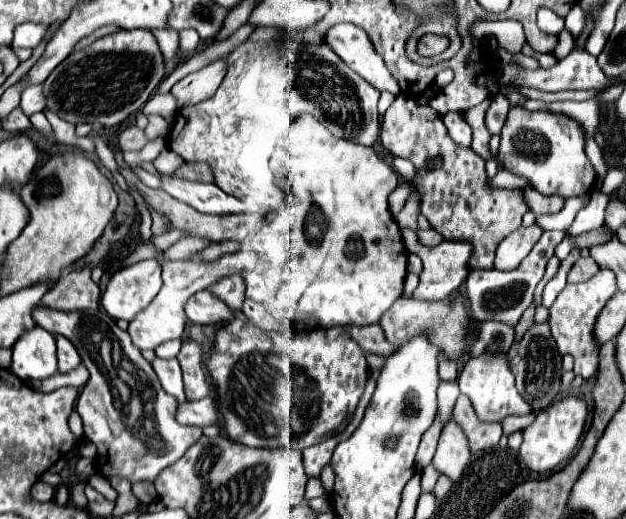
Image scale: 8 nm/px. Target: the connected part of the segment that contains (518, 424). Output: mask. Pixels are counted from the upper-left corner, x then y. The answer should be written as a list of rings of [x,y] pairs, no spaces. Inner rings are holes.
[[[529,413],[529,415],[523,415],[523,417],[505,417],[505,419],[501,421],[501,425],[503,425],[503,435],[511,435],[513,431],[525,429],[527,425],[531,425],[533,419],[535,419],[535,413]]]

